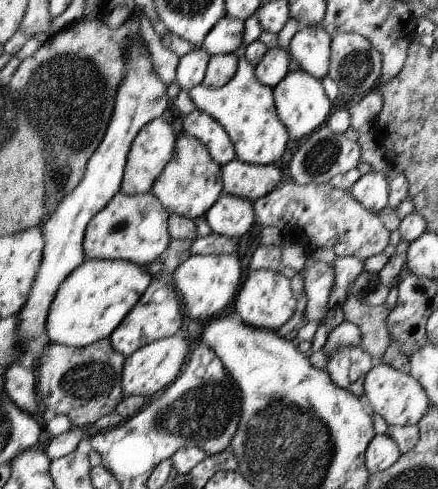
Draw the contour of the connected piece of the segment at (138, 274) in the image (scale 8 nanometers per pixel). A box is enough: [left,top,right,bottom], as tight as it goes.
[46,259,152,348]

